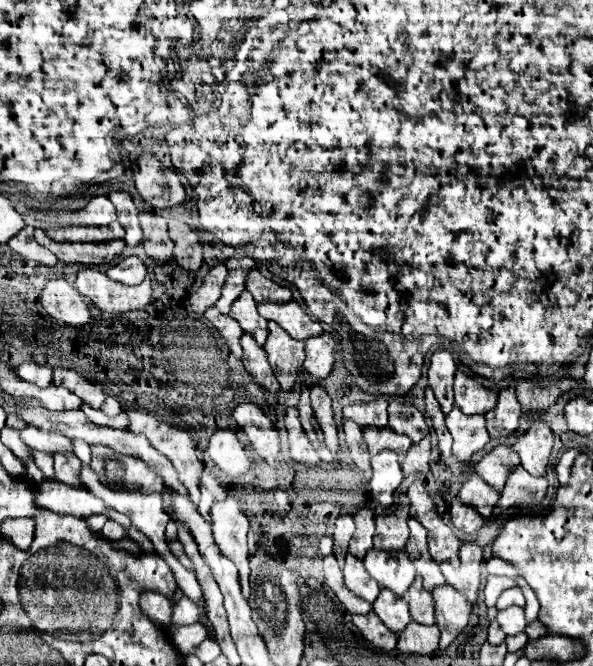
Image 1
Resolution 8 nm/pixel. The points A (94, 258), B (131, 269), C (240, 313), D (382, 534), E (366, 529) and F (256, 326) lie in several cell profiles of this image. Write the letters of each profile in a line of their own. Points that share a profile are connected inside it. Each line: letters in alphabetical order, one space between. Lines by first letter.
A
B
C F
D
E

